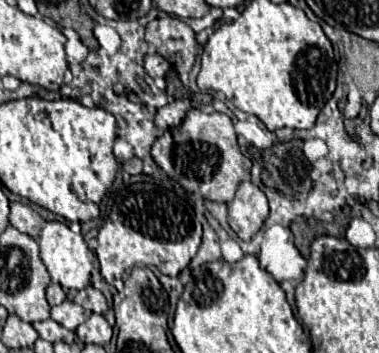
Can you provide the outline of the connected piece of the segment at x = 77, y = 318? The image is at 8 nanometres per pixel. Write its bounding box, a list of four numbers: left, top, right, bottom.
[50,300,86,330]

